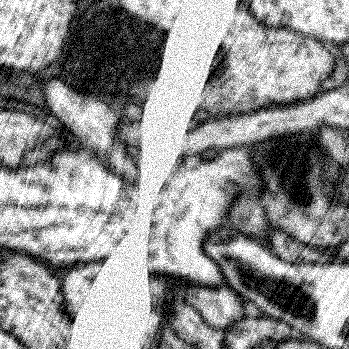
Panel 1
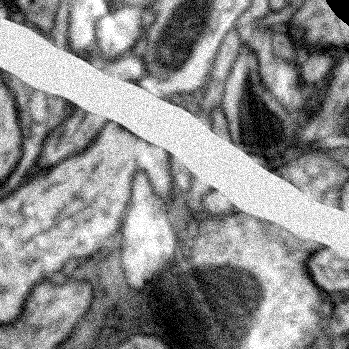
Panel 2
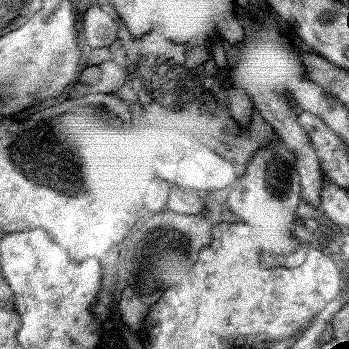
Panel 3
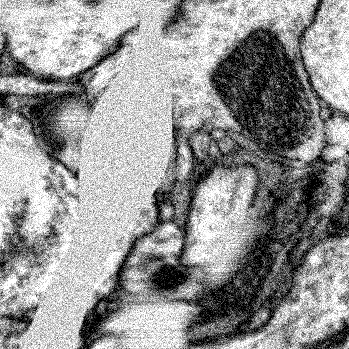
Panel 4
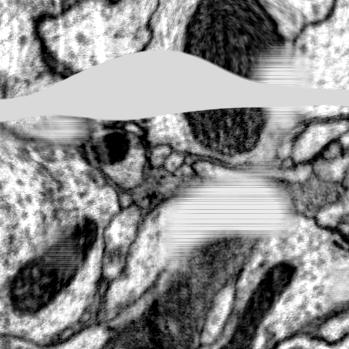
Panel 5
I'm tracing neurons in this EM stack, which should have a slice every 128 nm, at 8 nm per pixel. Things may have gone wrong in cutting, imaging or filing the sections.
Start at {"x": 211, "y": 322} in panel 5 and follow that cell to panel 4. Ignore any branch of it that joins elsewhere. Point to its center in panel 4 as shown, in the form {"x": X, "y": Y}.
{"x": 260, "y": 319}

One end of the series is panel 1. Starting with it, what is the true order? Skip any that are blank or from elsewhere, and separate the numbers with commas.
1, 2, 3, 4, 5

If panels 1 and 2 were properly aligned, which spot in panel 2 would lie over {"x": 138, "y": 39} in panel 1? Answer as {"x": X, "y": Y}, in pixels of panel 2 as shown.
{"x": 248, "y": 300}

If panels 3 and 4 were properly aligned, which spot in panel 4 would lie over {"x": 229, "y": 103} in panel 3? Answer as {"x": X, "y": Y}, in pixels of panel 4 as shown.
{"x": 278, "y": 252}

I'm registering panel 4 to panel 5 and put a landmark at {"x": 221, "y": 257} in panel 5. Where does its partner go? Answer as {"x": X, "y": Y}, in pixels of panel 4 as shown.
{"x": 270, "y": 245}

